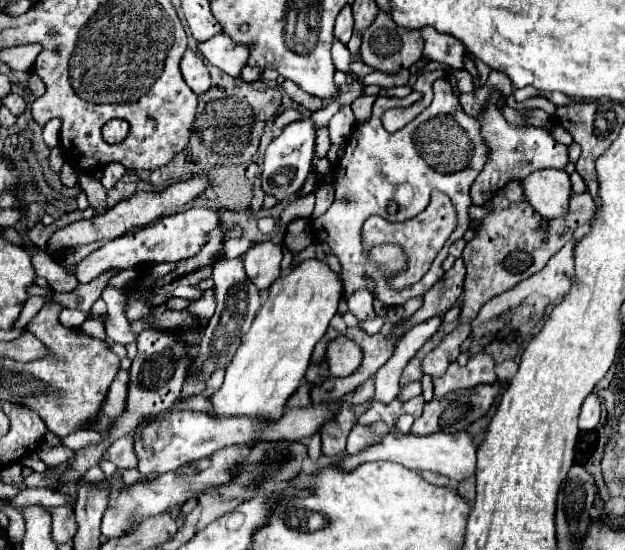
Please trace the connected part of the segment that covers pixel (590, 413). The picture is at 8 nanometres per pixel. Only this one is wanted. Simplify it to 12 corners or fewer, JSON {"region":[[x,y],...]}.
{"region":[[589,394],[581,408],[579,428],[593,430],[599,422],[601,400]]}

